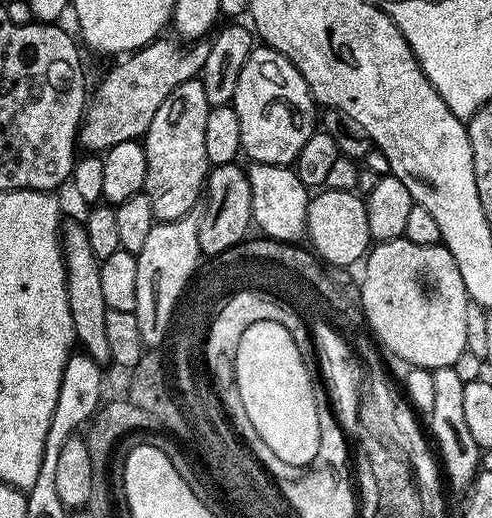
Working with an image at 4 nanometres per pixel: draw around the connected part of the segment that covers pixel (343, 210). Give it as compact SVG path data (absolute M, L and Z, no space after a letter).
M322 189L310 200L308 216L308 240L314 255L323 264L331 263L334 267L350 267L354 262L365 260L371 246L368 229L366 201L354 191L332 191Z

